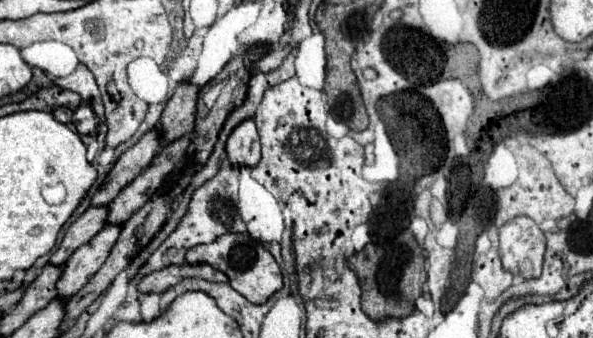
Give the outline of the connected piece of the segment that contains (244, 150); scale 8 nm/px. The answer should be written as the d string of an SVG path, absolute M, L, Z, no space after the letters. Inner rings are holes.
M253 120L241 122L241 126L233 130L227 142L227 156L233 166L255 168L259 164L261 146L259 146L259 136L257 136L257 128Z

